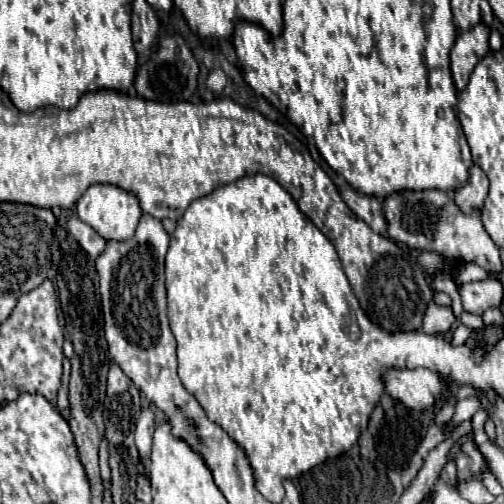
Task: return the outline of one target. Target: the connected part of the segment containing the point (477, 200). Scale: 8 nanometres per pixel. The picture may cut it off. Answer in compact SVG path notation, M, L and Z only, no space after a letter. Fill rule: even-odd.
M472 165L470 179L456 189L454 201L464 213L470 213L474 207L480 207L484 203L486 193L488 193L488 177L486 173L482 173L482 169L478 169L478 165Z

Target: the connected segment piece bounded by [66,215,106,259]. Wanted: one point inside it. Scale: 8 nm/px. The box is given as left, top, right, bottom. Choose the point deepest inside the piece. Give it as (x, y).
(88, 239)

